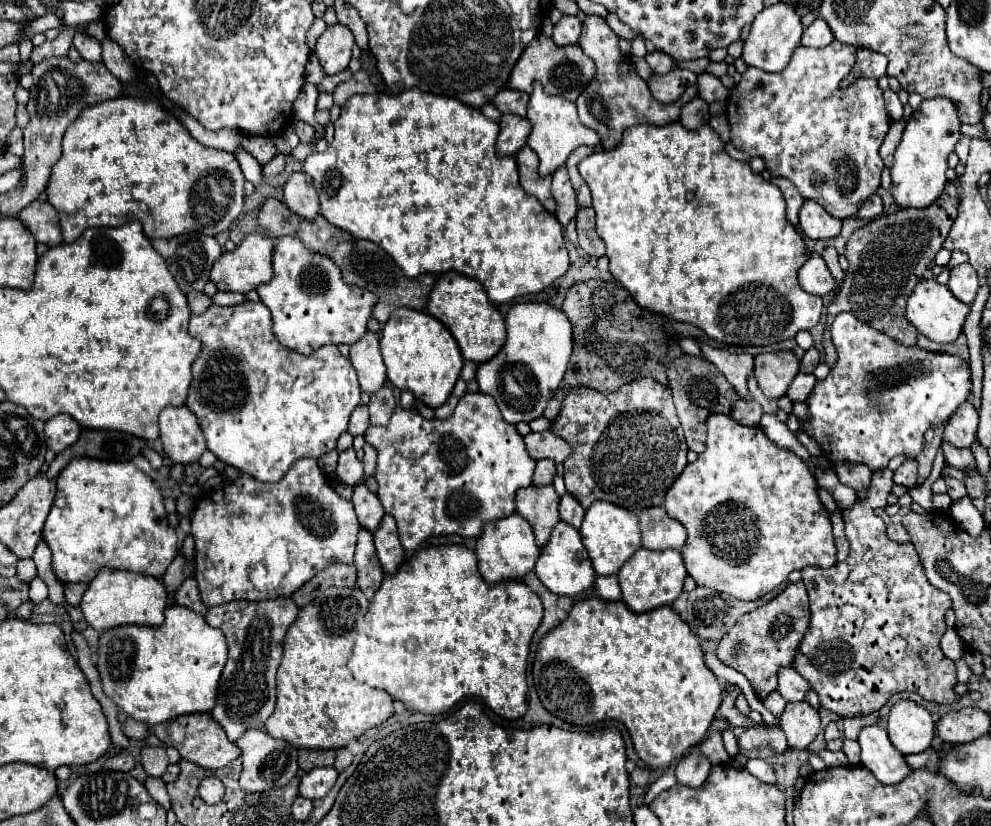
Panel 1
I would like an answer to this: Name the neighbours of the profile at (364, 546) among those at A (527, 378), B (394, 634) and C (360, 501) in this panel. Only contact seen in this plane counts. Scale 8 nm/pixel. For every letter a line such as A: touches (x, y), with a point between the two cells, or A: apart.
A: apart
B: touches (380, 583)
C: touches (366, 529)

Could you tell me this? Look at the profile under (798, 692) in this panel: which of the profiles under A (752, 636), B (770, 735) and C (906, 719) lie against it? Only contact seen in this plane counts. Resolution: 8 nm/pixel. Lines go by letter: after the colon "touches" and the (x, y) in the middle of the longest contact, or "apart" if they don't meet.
A: touches (777, 674)
B: apart
C: apart

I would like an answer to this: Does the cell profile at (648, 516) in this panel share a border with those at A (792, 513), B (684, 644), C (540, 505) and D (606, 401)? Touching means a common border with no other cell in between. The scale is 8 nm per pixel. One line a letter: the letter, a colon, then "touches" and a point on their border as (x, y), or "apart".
A: touches (679, 521)
B: apart
C: apart
D: touches (649, 506)

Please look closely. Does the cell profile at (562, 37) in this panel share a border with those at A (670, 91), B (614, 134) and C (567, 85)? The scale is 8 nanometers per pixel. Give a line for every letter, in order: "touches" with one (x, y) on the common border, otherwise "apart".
A: apart
B: touches (580, 32)
C: touches (561, 45)

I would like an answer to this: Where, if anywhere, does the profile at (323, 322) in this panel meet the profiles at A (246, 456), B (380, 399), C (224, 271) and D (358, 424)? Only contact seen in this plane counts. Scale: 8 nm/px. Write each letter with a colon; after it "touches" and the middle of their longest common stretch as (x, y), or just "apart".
A: touches (286, 345)
B: apart
C: touches (272, 266)
D: apart

